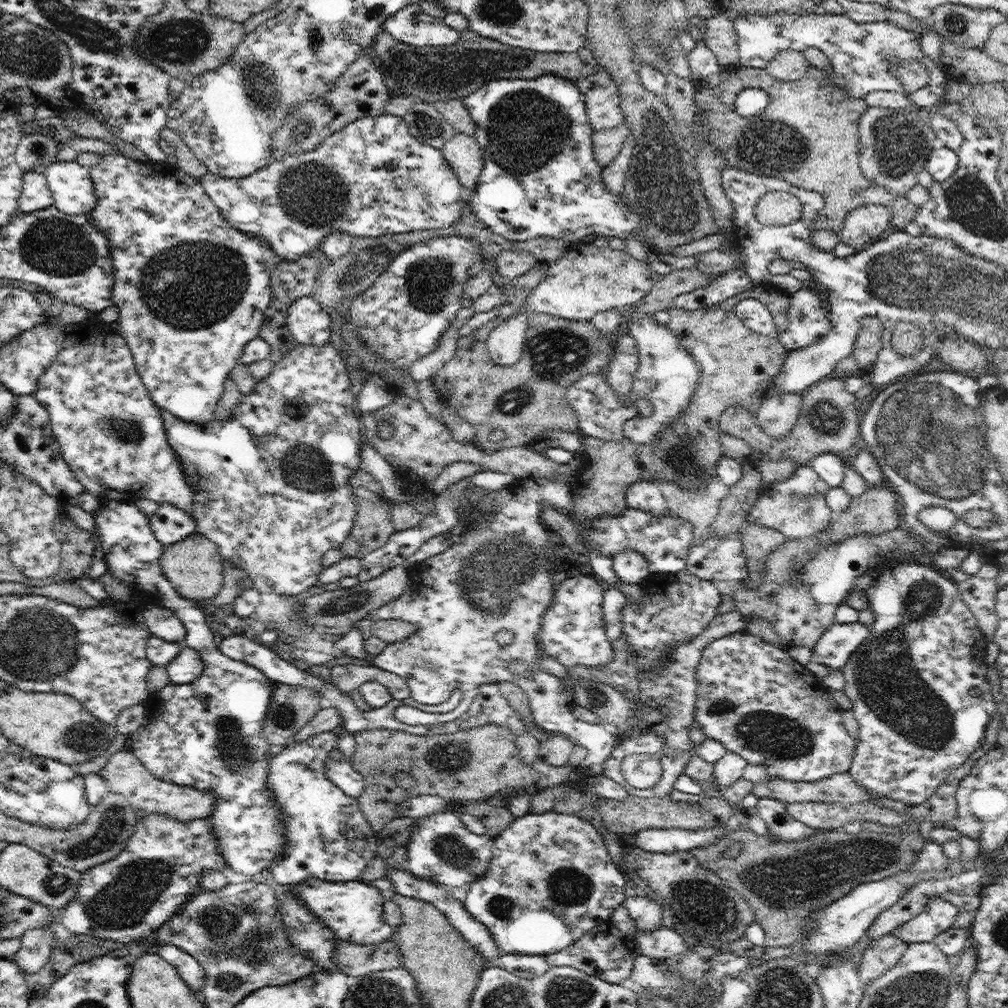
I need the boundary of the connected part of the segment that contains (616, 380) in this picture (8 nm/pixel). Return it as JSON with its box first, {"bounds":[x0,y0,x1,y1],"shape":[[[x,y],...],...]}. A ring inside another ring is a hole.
{"bounds":[606,334,641,396],"shape":[[[626,334],[614,347],[609,365],[606,367],[606,381],[618,396],[627,396],[632,389],[636,372],[640,369],[641,352],[632,336]]]}

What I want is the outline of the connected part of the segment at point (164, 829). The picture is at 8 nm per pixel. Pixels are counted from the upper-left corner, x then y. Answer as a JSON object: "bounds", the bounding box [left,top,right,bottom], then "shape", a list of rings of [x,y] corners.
{"bounds":[61,814,227,945],"shape":[[[148,814],[137,820],[136,831],[119,856],[82,873],[61,924],[70,933],[90,934],[114,945],[132,943],[155,933],[179,906],[202,890],[200,877],[205,868],[227,868],[210,820],[178,822],[164,814]]]}

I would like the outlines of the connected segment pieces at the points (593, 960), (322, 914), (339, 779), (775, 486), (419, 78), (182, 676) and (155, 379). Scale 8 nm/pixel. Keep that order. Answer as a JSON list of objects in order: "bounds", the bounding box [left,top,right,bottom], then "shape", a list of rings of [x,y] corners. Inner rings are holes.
[{"bounds":[546,921,640,984],"shape":[[[605,921],[586,935],[582,935],[575,943],[554,954],[548,954],[546,957],[550,967],[564,965],[574,967],[590,976],[598,976],[606,982],[618,984],[631,976],[634,961],[638,956],[640,955],[634,941],[624,937],[611,921]]]},{"bounds":[285,878,395,944],"shape":[[[309,878],[301,883],[285,886],[293,888],[293,892],[314,912],[314,915],[330,928],[337,940],[356,944],[378,944],[395,938],[395,931],[386,924],[382,903],[384,897],[370,882],[354,880],[350,882],[334,882]]]},{"bounds":[326,757,365,800],"shape":[[[328,757],[326,764],[327,777],[333,784],[351,799],[359,800],[365,790],[363,776],[352,766],[349,759],[334,760]]]},{"bounds":[746,465,835,540],"shape":[[[799,465],[790,478],[774,481],[761,488],[746,522],[779,530],[789,540],[814,538],[825,528],[829,528],[835,517],[835,513],[826,503],[826,492],[829,488],[829,484],[824,482],[810,465]]]},{"bounds":[371,28,597,103],"shape":[[[469,28],[450,46],[412,46],[396,40],[381,30],[372,43],[371,52],[381,70],[390,96],[412,96],[414,100],[438,103],[441,100],[461,99],[475,92],[490,80],[533,79],[554,73],[571,81],[592,76],[597,71],[593,50],[585,46],[576,52],[536,52],[511,47],[494,39],[487,39]]]},{"bounds":[166,644,205,684],"shape":[[[184,644],[178,656],[166,667],[172,683],[188,684],[202,674],[205,666],[200,653]]]},{"bounds":[87,151,281,426],"shape":[[[114,151],[103,152],[101,156],[100,163],[89,168],[97,196],[97,205],[87,217],[106,236],[109,244],[108,250],[113,258],[115,283],[112,290],[114,305],[119,309],[117,324],[120,328],[120,336],[126,340],[136,371],[142,378],[142,383],[148,389],[154,404],[167,410],[176,418],[204,426],[210,419],[214,419],[217,402],[224,392],[226,380],[232,368],[238,364],[246,344],[259,337],[264,312],[268,309],[271,300],[271,275],[281,258],[275,255],[274,249],[266,240],[233,227],[206,194],[199,179],[192,178],[175,164],[168,165],[152,160],[148,162],[133,160],[120,153],[116,154]]]}]

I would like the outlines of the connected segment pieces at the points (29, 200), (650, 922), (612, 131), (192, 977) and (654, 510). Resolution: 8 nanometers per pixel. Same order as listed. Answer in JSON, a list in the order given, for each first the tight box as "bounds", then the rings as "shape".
[{"bounds":[19,171,53,212],"shape":[[[44,171],[23,173],[23,189],[19,198],[19,212],[34,212],[53,206],[52,191],[48,188]]]},{"bounds":[623,893,662,931],"shape":[[[642,893],[625,899],[623,906],[628,909],[630,918],[640,931],[656,931],[662,928],[662,907],[660,901],[643,897]]]},{"bounds":[591,122,629,167],"shape":[[[626,122],[618,127],[595,130],[591,136],[594,158],[603,167],[609,165],[619,155],[629,133]]]},{"bounds":[158,944,203,990],"shape":[[[158,944],[159,955],[176,967],[182,980],[193,990],[203,987],[203,968],[198,959],[175,944]]]},{"bounds":[625,481,672,516],"shape":[[[636,481],[626,489],[625,499],[630,508],[637,508],[656,516],[670,515],[672,513],[668,510],[666,501],[656,481]]]}]

